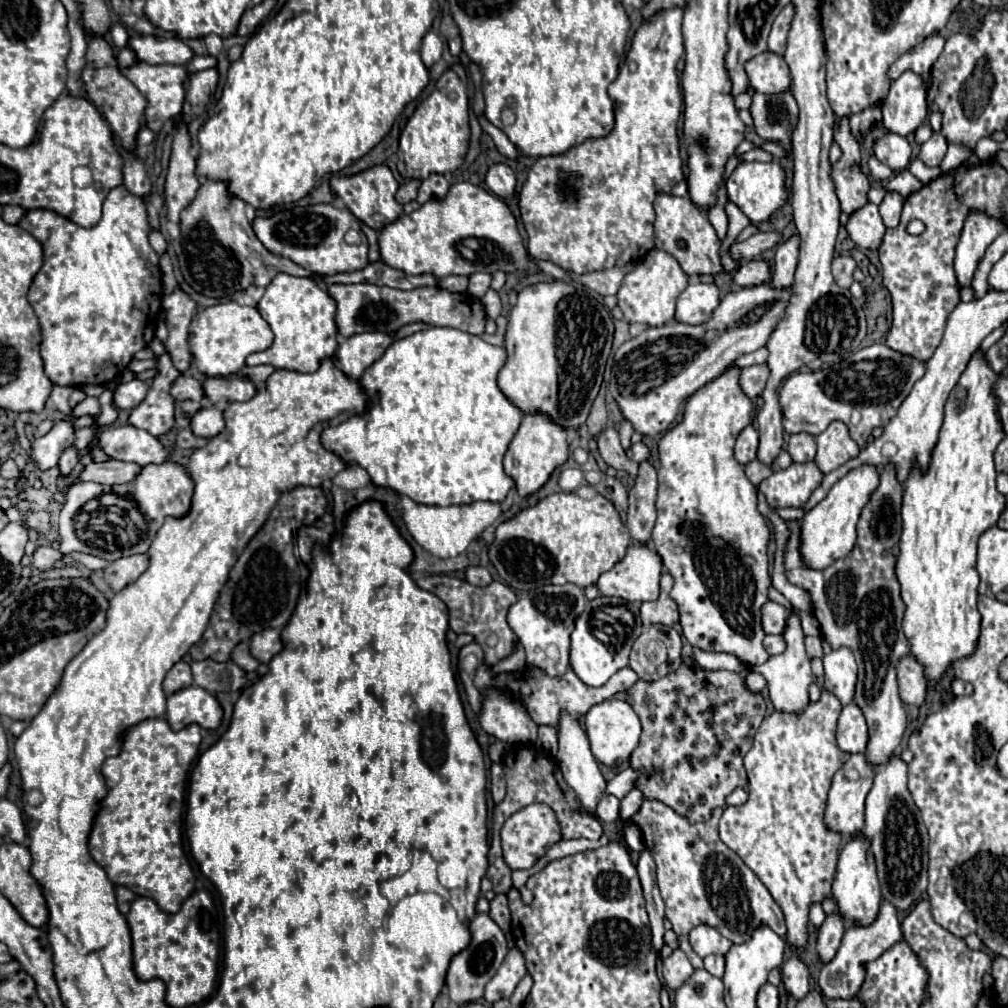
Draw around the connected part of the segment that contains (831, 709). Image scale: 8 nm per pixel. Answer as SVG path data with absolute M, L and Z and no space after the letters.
M823 689L821 699L817 703L809 703L803 715L785 715L775 711L765 717L761 727L757 729L751 751L745 755L745 769L749 777L749 801L741 807L727 807L719 821L721 841L731 851L735 851L769 889L769 893L785 913L787 941L797 947L805 945L807 941L809 905L831 897L831 881L839 857L841 843L837 843L837 835L829 835L829 831L825 831L821 819L825 809L825 795L831 787L833 775L849 757L839 751L835 743L835 727L841 707L843 705L839 703L839 699Z

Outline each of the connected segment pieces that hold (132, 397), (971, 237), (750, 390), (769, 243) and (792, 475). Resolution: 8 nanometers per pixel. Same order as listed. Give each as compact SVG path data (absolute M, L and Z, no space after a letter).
M141 379L121 383L115 389L115 407L119 407L119 409L135 409L145 399L147 391L149 391L149 387Z
M969 213L955 251L955 275L961 289L971 285L979 261L983 259L987 247L997 239L997 235L1001 235L1001 231L1005 231L1005 223L999 219L981 213Z
M765 365L745 367L745 369L741 369L741 375L739 375L739 387L743 389L743 393L749 399L755 399L757 395L761 395L767 375L769 375L769 369Z
M771 231L771 233L757 233L753 237L749 237L747 241L739 243L739 245L731 245L731 257L735 261L745 261L745 259L753 259L759 253L773 249L775 245L779 245L783 241L779 231Z
M793 463L789 469L773 473L757 489L765 495L767 505L775 507L801 507L811 493L819 487L823 473L815 463Z

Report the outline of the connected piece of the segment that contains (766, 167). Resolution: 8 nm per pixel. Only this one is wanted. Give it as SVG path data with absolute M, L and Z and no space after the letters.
M779 161L739 163L727 181L727 195L751 219L751 223L763 223L787 203L785 181L787 181L787 173Z

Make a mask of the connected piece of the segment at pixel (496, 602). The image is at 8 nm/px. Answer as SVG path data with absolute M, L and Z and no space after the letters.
M429 575L417 581L417 585L433 595L437 595L449 609L449 629L453 629L457 635L469 633L473 639L481 645L485 653L485 663L489 667L497 665L505 657L509 657L515 651L517 635L513 635L511 627L507 625L507 609L517 601L517 595L511 587L493 581L487 587L475 587L455 575Z

